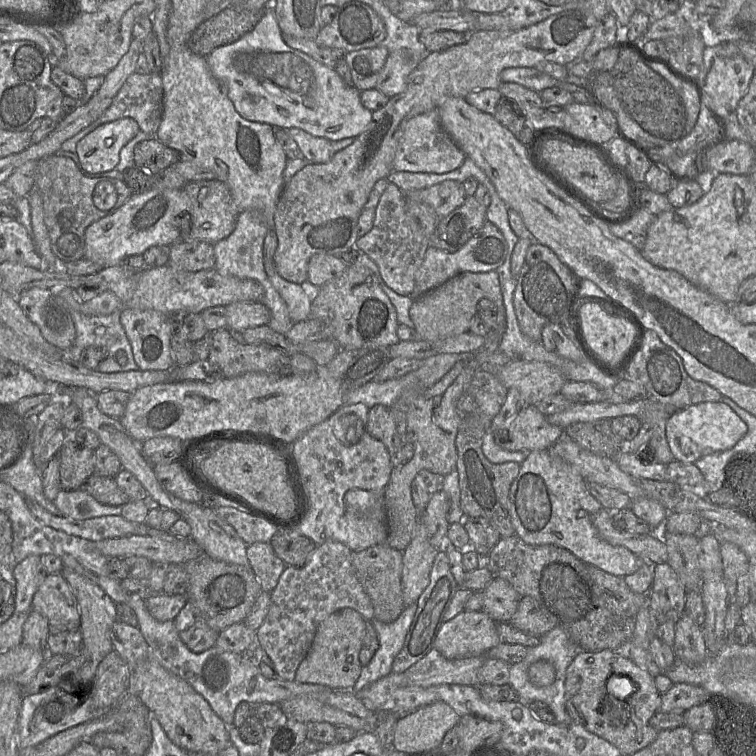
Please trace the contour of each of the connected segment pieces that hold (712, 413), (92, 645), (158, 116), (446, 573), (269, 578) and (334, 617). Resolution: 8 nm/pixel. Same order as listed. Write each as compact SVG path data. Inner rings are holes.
M702 402L672 412L666 423L666 439L675 460L695 463L703 456L733 448L747 433L746 423L723 402Z
M64 566L61 573L77 600L81 616L80 630L83 638L83 651L89 660L99 663L114 650L111 631L117 620L116 603L96 583L73 569Z
M134 72L127 78L109 108L97 119L97 127L128 117L138 123L140 131L156 137L162 120L163 95L163 82L160 73L139 74Z
M440 549L430 571L429 584L418 598L417 610L405 637L403 647L393 661L392 673L403 673L433 648L435 636L443 624L443 617L458 588L459 586L450 569L446 550Z
M266 542L249 544L247 558L249 567L260 582L261 590L271 593L287 565L275 554L270 544Z
M338 610L322 621L316 631L311 648L300 663L295 681L320 684L334 690L351 689L361 674L359 653L366 631L366 620L355 610Z

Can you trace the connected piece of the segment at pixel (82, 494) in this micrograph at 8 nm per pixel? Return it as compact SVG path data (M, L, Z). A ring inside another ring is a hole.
M61 489L53 501L62 515L74 520L86 520L101 516L121 515L122 506L98 502L84 489L65 491Z

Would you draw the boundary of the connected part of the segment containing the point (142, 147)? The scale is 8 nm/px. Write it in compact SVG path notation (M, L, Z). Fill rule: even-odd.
M156 138L141 141L134 148L134 167L146 169L153 175L175 164L179 159L177 150Z

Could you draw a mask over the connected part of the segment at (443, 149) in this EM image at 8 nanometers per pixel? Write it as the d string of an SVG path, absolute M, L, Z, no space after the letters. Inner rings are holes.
M438 109L410 118L404 125L392 163L393 171L444 174L459 168L466 155L443 129Z

